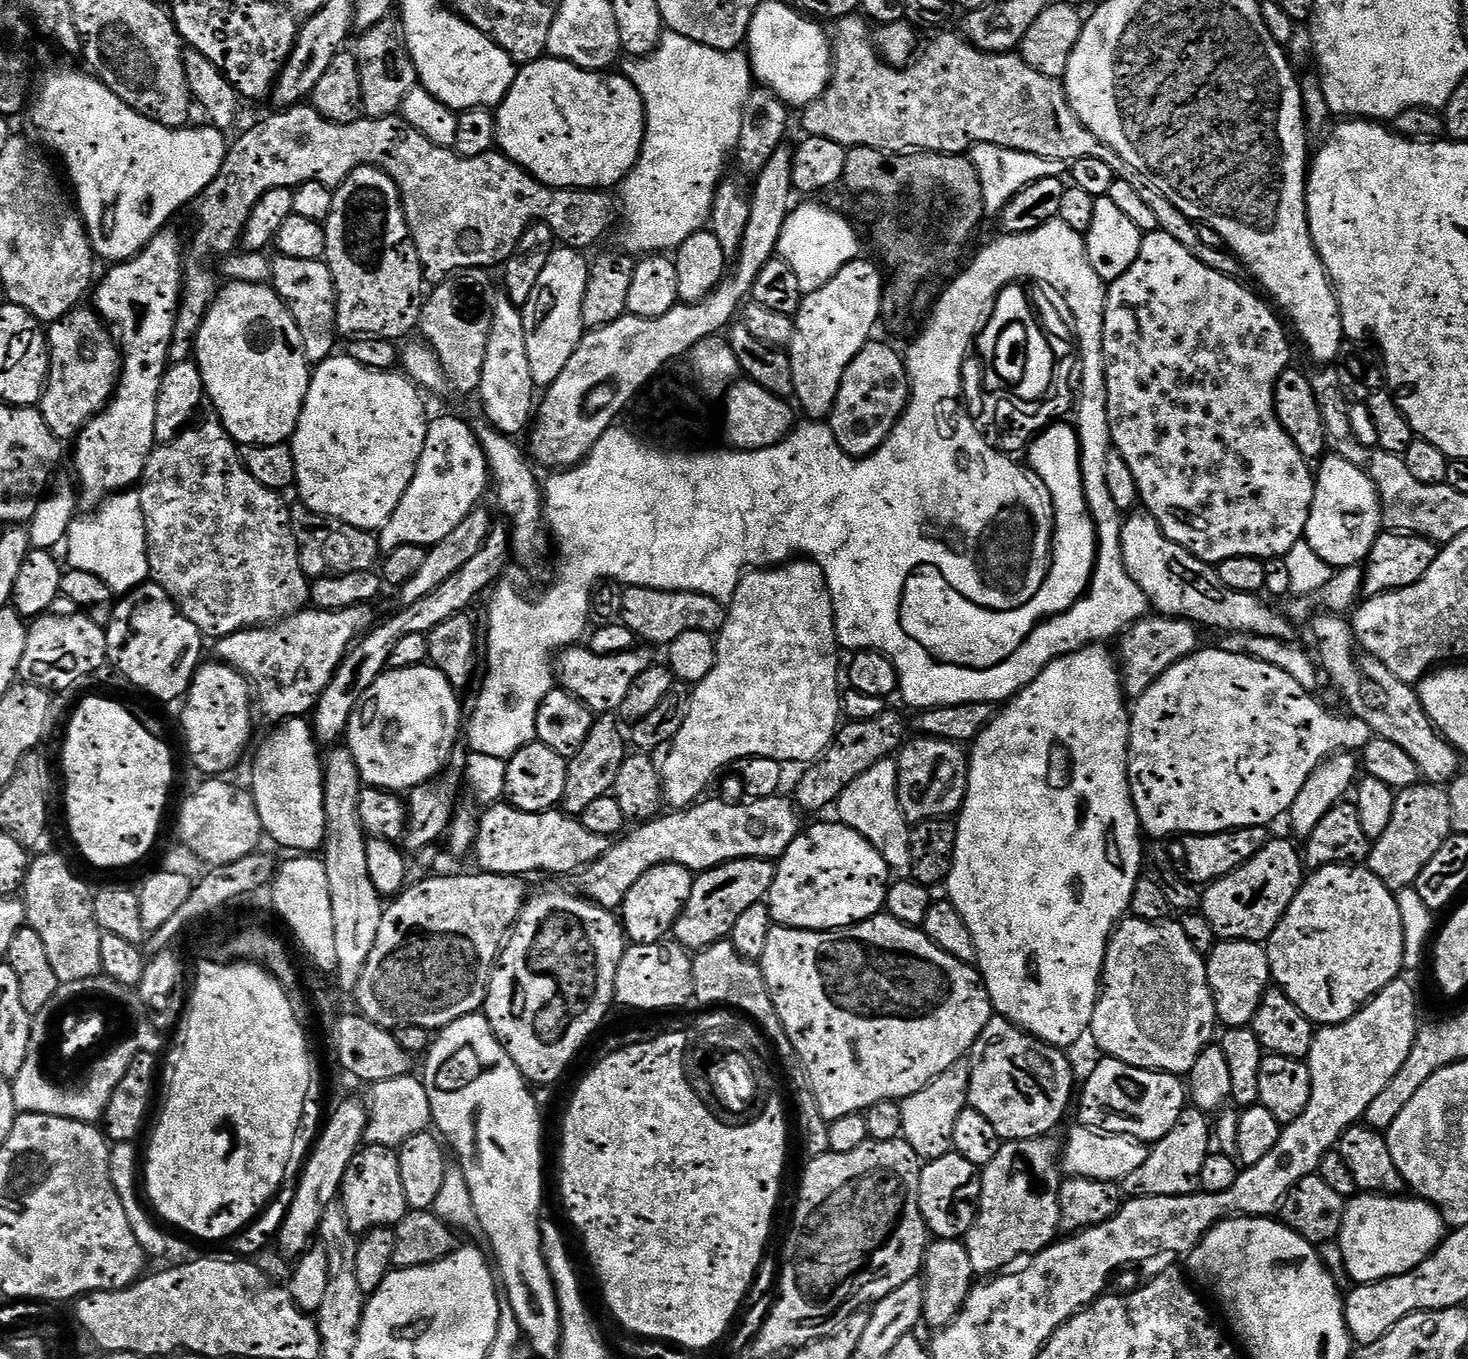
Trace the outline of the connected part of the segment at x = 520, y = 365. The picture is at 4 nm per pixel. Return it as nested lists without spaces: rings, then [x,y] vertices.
[[[507,298],[497,299],[492,306],[490,342],[486,342],[486,362],[482,366],[482,382],[478,393],[478,399],[484,403],[483,419],[503,435],[519,437],[519,432],[533,423],[536,395],[537,386],[530,378],[530,358],[526,358],[524,313]]]

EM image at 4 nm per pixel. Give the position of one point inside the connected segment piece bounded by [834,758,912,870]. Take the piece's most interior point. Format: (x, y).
(870, 805)

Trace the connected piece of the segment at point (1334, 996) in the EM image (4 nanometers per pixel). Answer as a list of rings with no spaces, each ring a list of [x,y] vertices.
[[[1331,864],[1325,868],[1315,869],[1305,879],[1304,884],[1294,898],[1294,902],[1290,902],[1286,914],[1278,922],[1278,926],[1273,930],[1271,936],[1268,937],[1266,951],[1268,961],[1272,967],[1272,979],[1275,987],[1281,988],[1290,998],[1290,1002],[1294,1002],[1294,1006],[1298,1006],[1298,1010],[1302,1010],[1302,1014],[1306,1014],[1306,1018],[1311,1020],[1313,1025],[1341,1024],[1349,1020],[1354,1013],[1360,1011],[1373,996],[1376,996],[1390,982],[1394,982],[1405,971],[1402,914],[1398,914],[1398,902],[1395,895],[1386,886],[1382,886],[1382,882],[1378,882],[1378,878],[1374,878],[1374,874],[1367,866]]]

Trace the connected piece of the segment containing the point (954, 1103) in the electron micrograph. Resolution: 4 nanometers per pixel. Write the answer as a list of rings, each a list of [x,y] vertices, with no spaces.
[[[967,1059],[959,1060],[950,1066],[950,1070],[942,1070],[938,1078],[922,1086],[922,1090],[899,1101],[902,1110],[901,1137],[910,1146],[910,1150],[920,1156],[921,1161],[942,1158],[947,1152],[953,1151],[954,1125],[958,1123],[962,1110],[968,1107],[971,1073],[971,1063]]]

